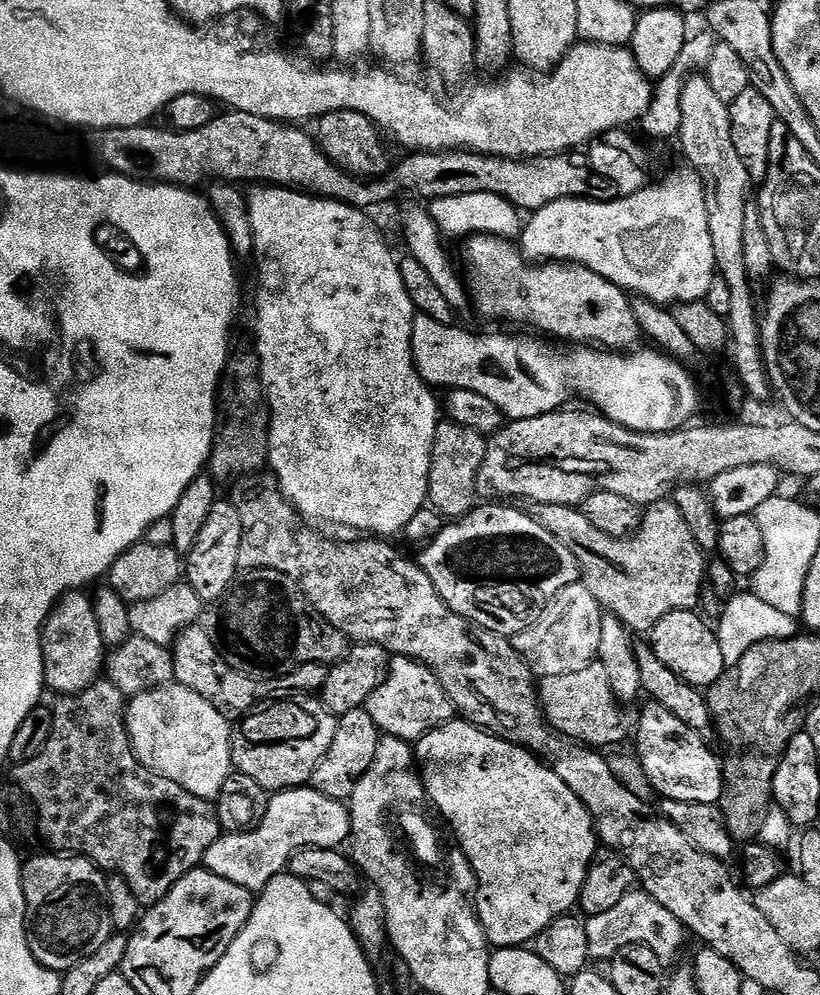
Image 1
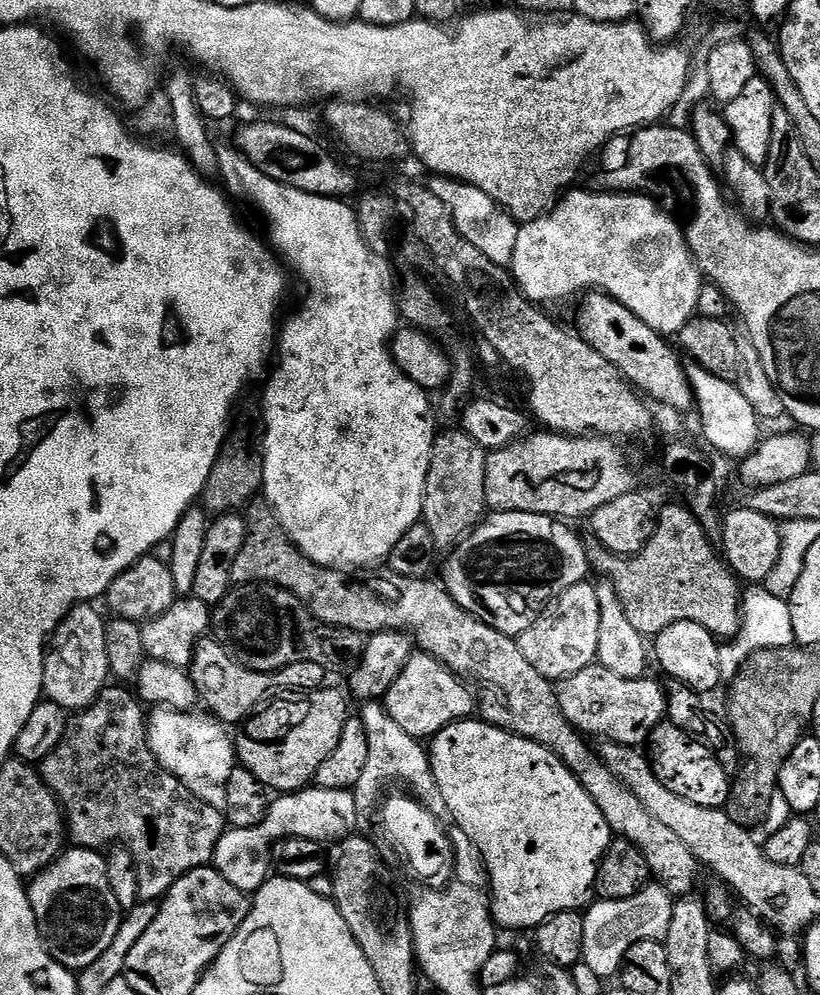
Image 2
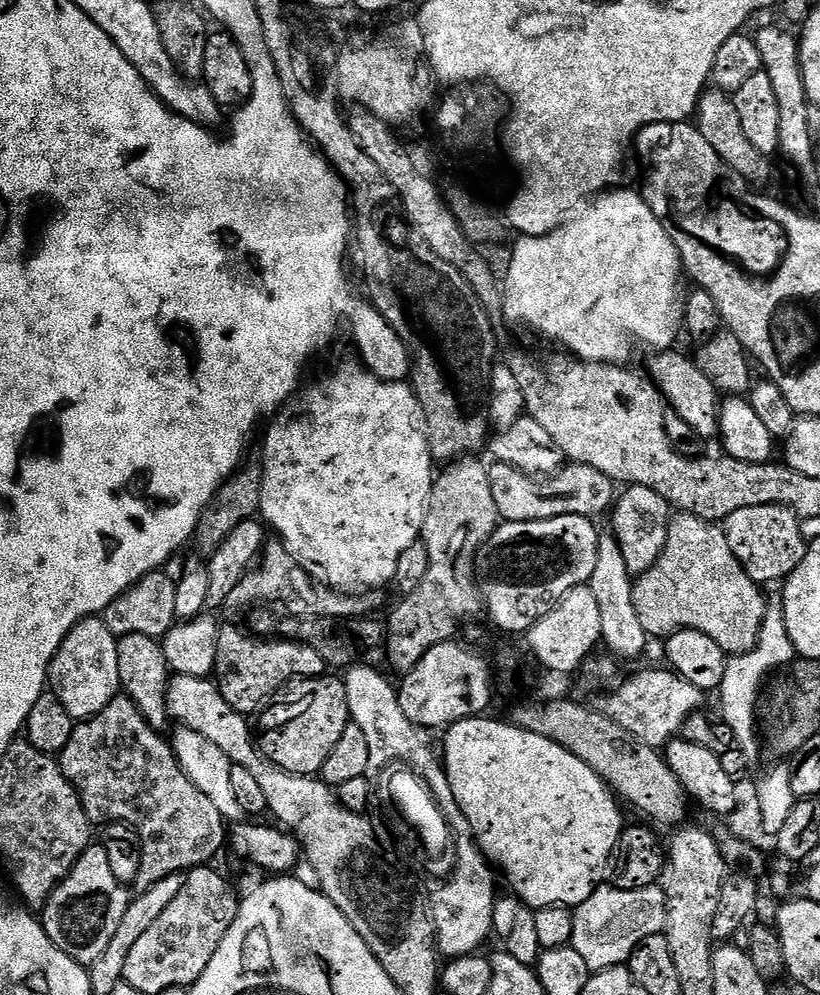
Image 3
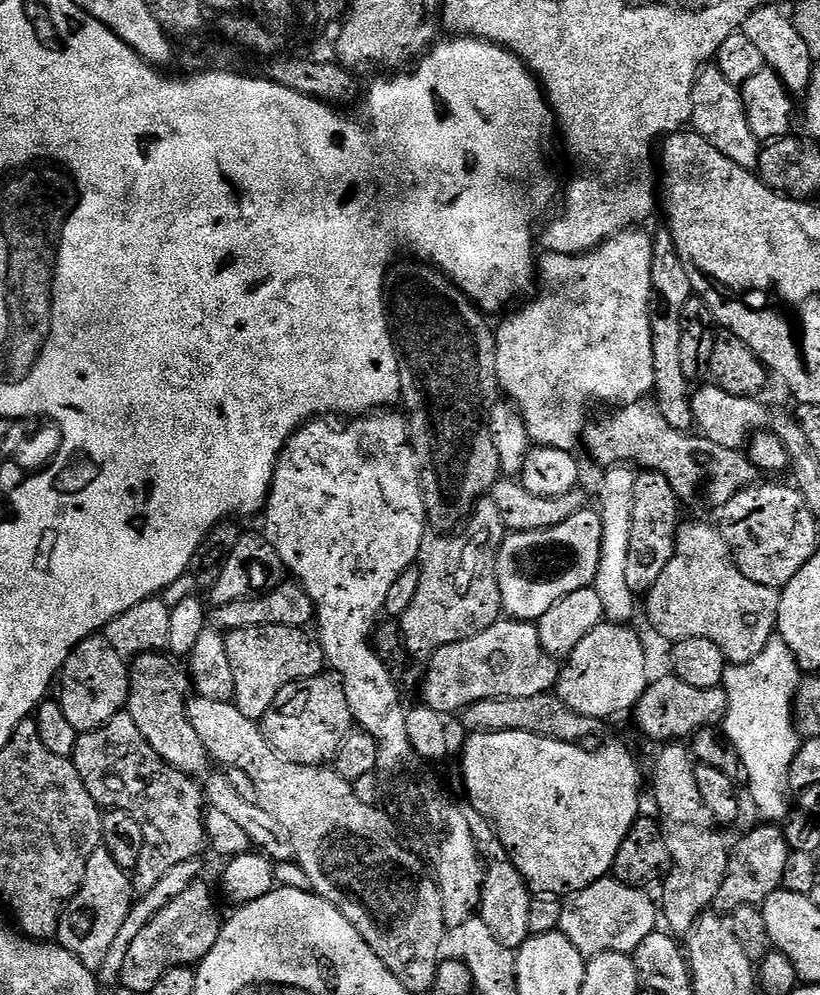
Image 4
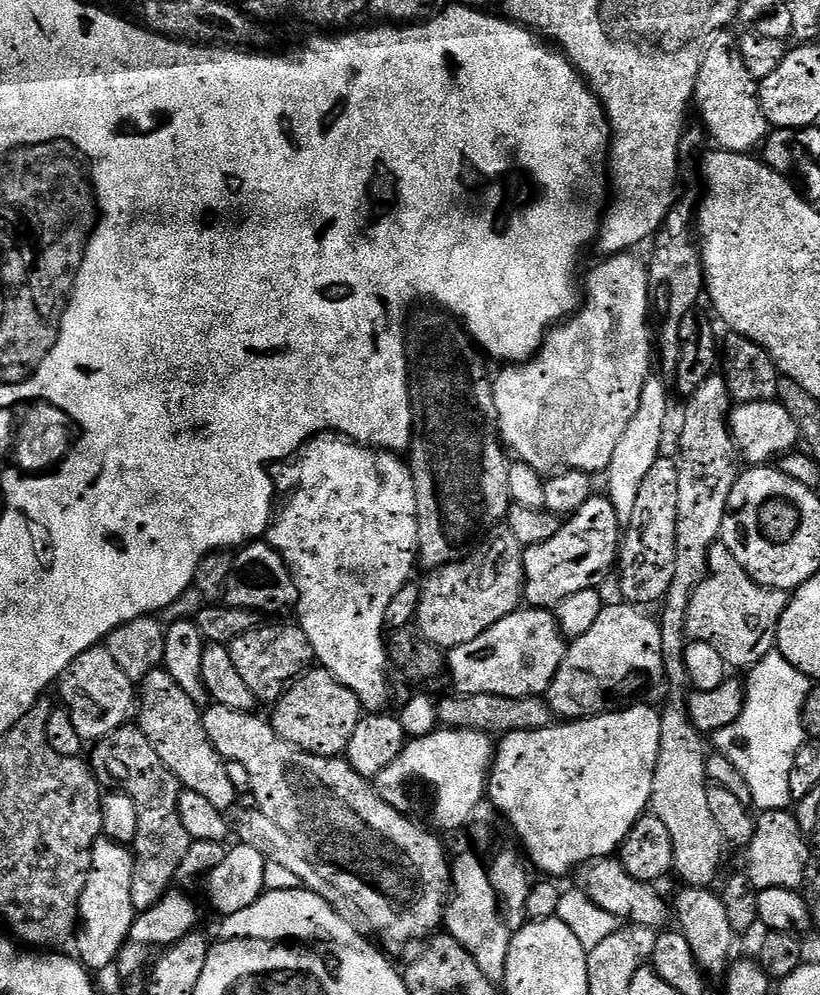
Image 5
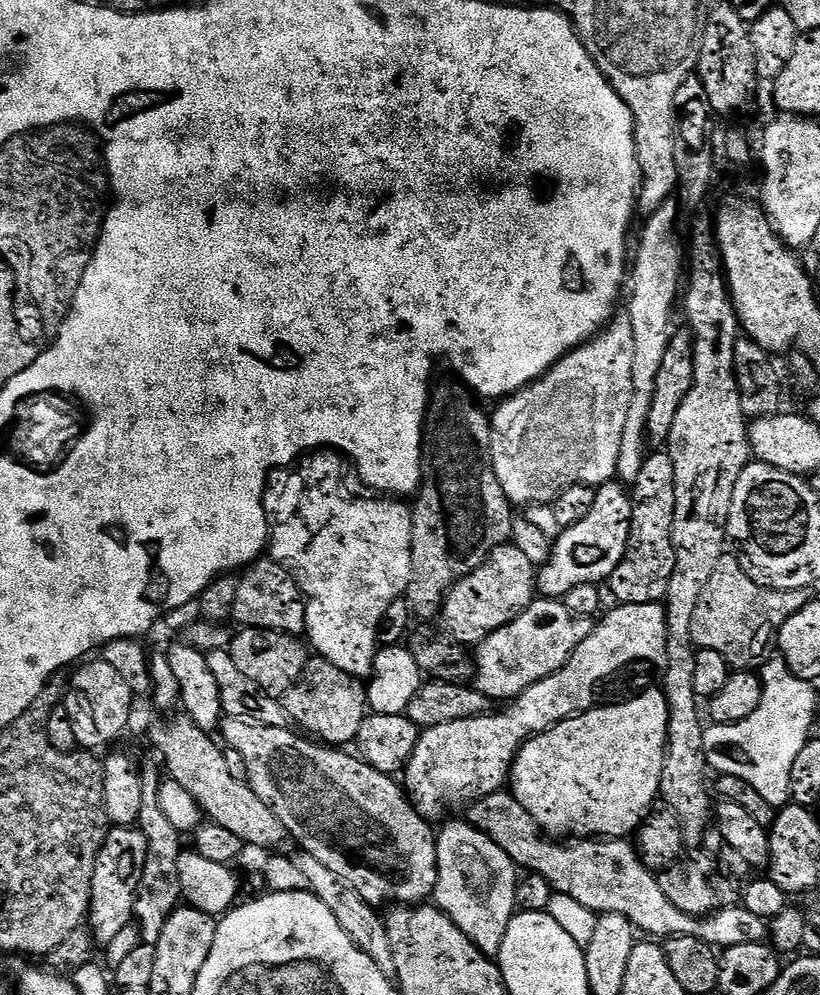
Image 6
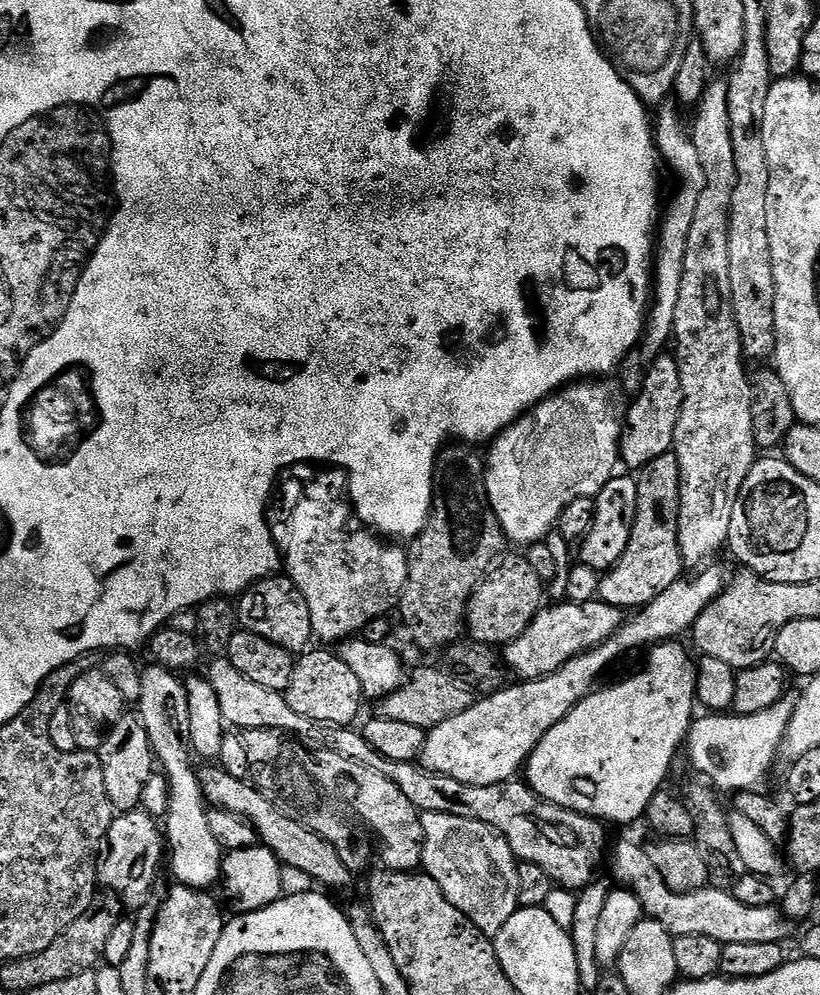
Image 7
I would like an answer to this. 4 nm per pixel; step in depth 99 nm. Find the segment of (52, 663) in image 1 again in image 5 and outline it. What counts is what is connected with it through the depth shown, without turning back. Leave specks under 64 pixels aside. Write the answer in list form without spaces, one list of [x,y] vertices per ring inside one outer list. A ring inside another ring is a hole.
[[[97,646],[78,654],[74,662],[60,675],[58,689],[63,707],[72,713],[74,726],[86,742],[95,742],[100,737],[118,730],[133,719],[138,708],[138,688],[133,680],[122,674],[118,662],[110,658],[107,647]]]

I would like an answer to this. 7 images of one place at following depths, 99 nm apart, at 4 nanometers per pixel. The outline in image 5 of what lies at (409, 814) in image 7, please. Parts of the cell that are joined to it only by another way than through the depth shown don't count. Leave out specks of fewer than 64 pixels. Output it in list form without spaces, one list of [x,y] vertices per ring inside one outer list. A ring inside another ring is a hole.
[[[215,702],[209,703],[203,709],[202,715],[206,734],[210,738],[212,745],[218,750],[220,757],[226,761],[233,760],[238,762],[245,770],[250,770],[250,782],[252,783],[250,796],[251,799],[256,799],[255,807],[262,814],[266,814],[266,818],[271,818],[274,822],[278,822],[278,826],[282,826],[282,830],[286,830],[286,834],[290,834],[290,838],[298,838],[307,843],[308,854],[318,866],[322,878],[326,878],[334,886],[338,886],[338,890],[342,890],[342,894],[346,894],[346,898],[350,898],[350,902],[354,902],[354,906],[360,911],[363,923],[368,923],[376,931],[377,937],[375,936],[375,939],[378,941],[379,947],[389,957],[397,958],[396,956],[402,955],[415,940],[420,940],[419,942],[427,941],[443,925],[444,914],[448,911],[448,902],[452,891],[452,866],[450,856],[444,853],[444,844],[439,840],[441,837],[435,831],[432,831],[433,833],[427,832],[422,825],[415,824],[411,820],[411,815],[399,812],[394,806],[390,806],[390,802],[386,802],[376,793],[373,781],[362,778],[362,774],[358,774],[349,766],[347,759],[340,756],[310,754],[306,750],[286,742],[286,738],[278,735],[265,717],[263,720],[262,717],[256,716],[257,714],[252,712],[230,710],[230,706]]]

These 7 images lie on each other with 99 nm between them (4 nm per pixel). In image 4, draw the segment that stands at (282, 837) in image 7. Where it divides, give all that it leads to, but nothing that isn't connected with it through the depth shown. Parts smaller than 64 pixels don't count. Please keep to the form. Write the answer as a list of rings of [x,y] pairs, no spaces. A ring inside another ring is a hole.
[[[147,652],[131,661],[126,711],[130,718],[134,718],[138,730],[142,730],[146,742],[158,750],[162,759],[187,776],[196,778],[199,772],[209,771],[210,757],[206,746],[202,746],[202,738],[198,738],[198,730],[194,730],[188,717],[190,677],[181,665],[179,668],[175,663],[179,664],[164,652]]]

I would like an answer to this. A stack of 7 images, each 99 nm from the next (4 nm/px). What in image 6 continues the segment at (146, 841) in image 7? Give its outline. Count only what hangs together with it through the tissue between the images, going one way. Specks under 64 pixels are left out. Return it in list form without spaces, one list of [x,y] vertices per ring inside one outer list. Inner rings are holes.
[[[113,827],[108,833],[104,843],[104,851],[98,854],[98,862],[94,866],[94,882],[92,883],[92,906],[90,909],[90,931],[93,941],[97,945],[107,946],[126,930],[126,926],[133,923],[136,911],[136,897],[140,895],[140,883],[142,882],[142,870],[146,870],[148,861],[148,843],[144,833],[139,827],[130,828]]]

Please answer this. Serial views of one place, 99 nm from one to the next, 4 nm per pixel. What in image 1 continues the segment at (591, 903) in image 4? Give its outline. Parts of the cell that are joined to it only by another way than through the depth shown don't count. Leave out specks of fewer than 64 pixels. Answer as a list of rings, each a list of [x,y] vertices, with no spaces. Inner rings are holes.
[[[633,890],[629,892],[618,906],[606,910],[606,914],[587,917],[586,938],[590,938],[590,954],[592,960],[607,962],[612,959],[622,946],[631,944],[644,944],[647,948],[652,948],[658,954],[658,958],[665,962],[671,962],[680,952],[680,947],[684,944],[686,929],[670,910],[666,910],[654,898],[650,898],[643,890]]]

